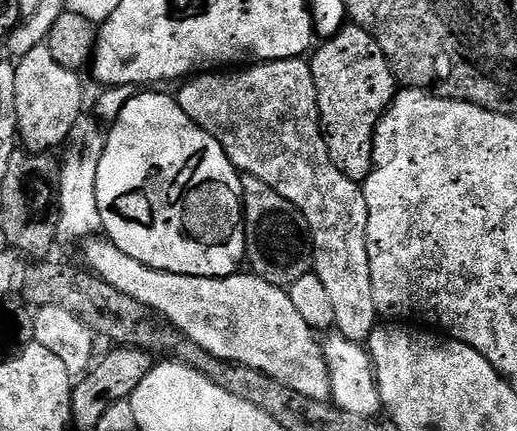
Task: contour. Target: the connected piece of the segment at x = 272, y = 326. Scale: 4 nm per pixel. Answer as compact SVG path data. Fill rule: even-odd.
M92 238L87 244L83 255L90 270L125 297L141 301L141 305L169 320L189 341L201 345L205 353L265 373L265 377L281 381L281 385L313 403L326 404L331 399L331 378L320 340L301 321L284 288L269 285L269 281L250 273L226 275L223 279L165 273L133 261L133 257L102 238Z

